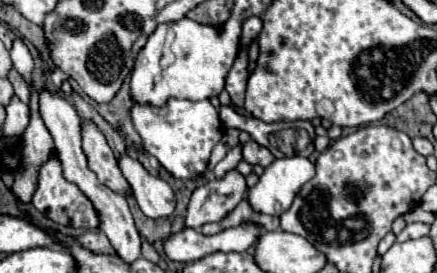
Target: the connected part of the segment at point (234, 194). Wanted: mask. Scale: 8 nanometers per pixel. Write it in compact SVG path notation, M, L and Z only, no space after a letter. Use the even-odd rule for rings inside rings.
M228 171L222 179L206 181L190 197L184 225L200 229L204 223L220 221L240 203L246 191L246 181L238 171Z

